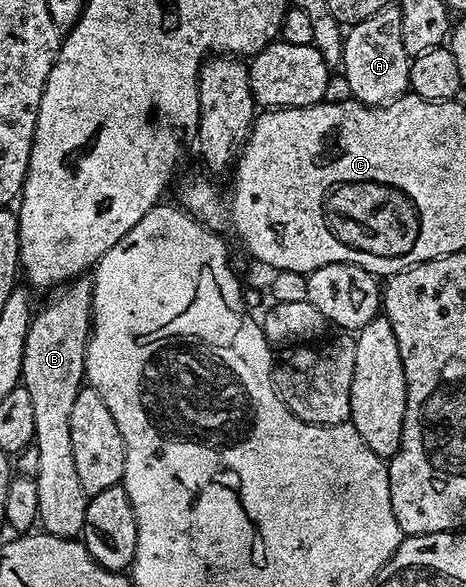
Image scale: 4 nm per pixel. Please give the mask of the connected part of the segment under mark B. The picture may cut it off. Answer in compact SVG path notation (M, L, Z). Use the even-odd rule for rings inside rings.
M76 278L58 293L60 296L56 300L49 301L40 312L38 309L31 317L23 355L21 384L22 387L29 390L29 398L33 402L33 424L35 426L33 446L39 455L39 468L33 477L37 482L38 523L41 525L42 531L49 533L50 536L66 540L82 537L85 510L89 499L87 492L81 486L81 478L77 478L77 465L73 463L73 438L69 435L69 414L73 410L73 401L85 384L87 342L91 339L92 287L90 279Z

